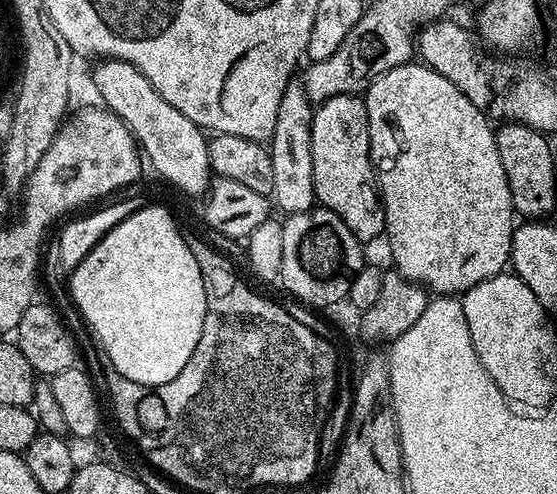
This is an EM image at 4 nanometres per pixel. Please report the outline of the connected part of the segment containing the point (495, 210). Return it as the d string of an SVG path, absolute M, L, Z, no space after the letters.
M422 61L402 63L397 65L397 69L389 69L389 73L381 73L381 77L377 77L368 85L365 102L371 138L371 163L375 166L379 194L383 200L385 240L387 239L388 245L391 246L394 270L439 297L458 296L489 277L504 274L511 262L511 238L517 226L517 216L513 201L509 197L509 181L505 181L505 168L501 166L501 157L497 157L492 120L484 111L477 109L477 105L473 105L473 101L469 101L469 97L465 97L465 93L461 93L461 89L457 89L453 81L449 81L449 77L441 77L441 73L437 73Z

